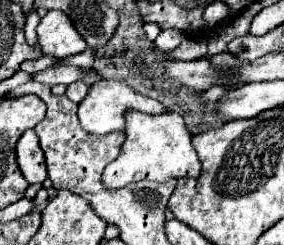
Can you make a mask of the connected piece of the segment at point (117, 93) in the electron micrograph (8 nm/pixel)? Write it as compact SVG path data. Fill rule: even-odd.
M99 80L97 84L93 84L91 92L87 94L87 98L79 104L79 120L81 126L87 132L93 134L109 134L109 132L117 132L125 128L125 112L129 110L137 110L137 112L147 112L147 114L163 114L165 106L149 96L143 96L139 92L135 92L131 86L117 82L117 80Z

